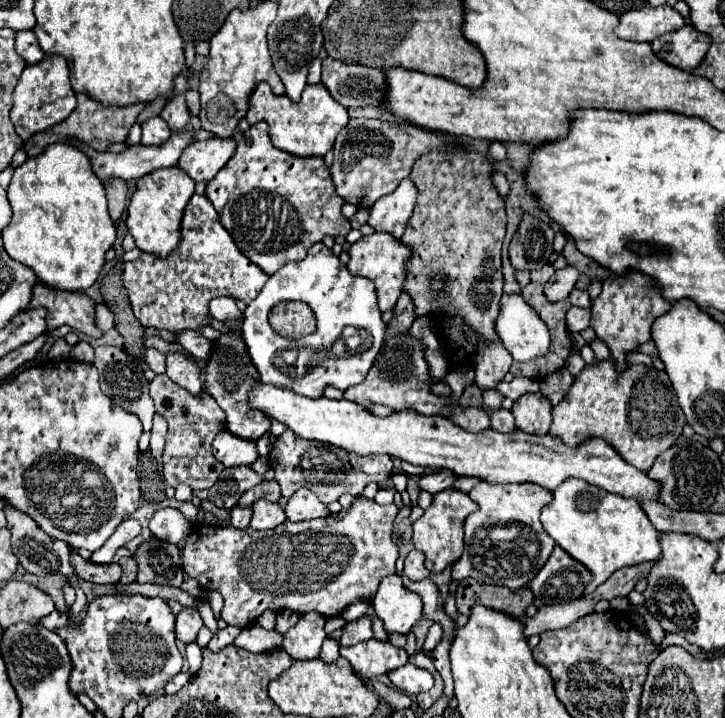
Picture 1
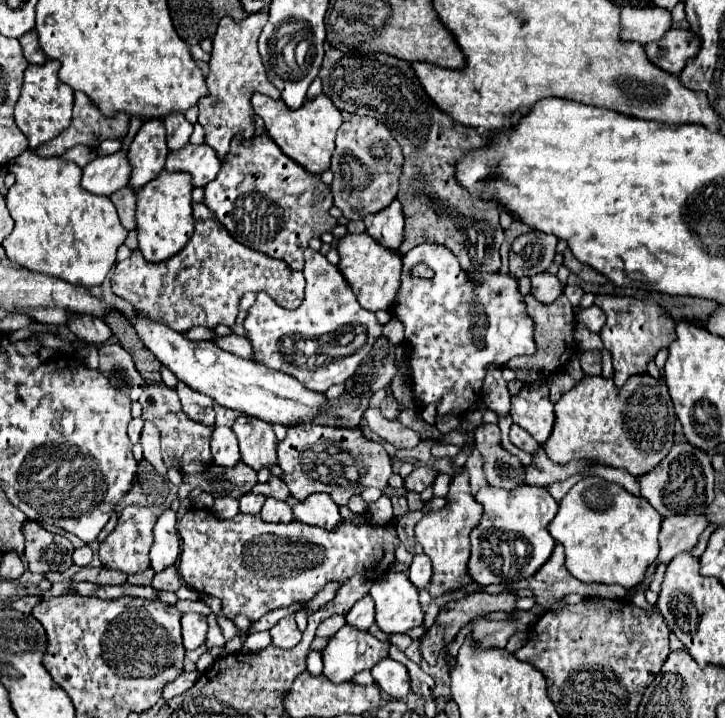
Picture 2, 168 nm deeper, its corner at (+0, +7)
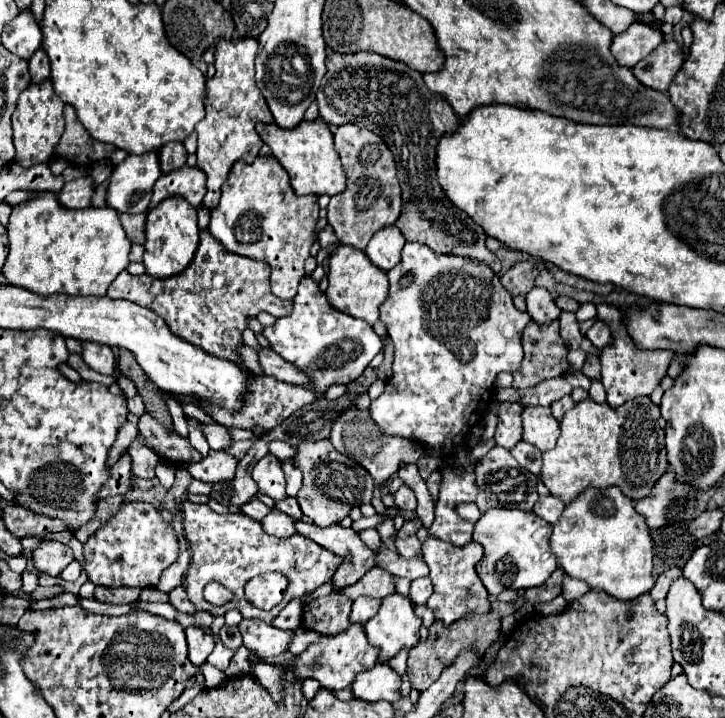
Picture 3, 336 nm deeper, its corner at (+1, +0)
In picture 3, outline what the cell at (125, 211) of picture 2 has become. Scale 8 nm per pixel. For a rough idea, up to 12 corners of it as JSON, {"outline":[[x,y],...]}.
{"outline":[[119,212],[131,242],[145,242],[145,214]]}

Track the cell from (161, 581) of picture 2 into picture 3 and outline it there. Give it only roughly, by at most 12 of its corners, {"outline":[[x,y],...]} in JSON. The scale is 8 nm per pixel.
{"outline":[[183,586],[169,592],[169,604],[179,612],[195,612]]}

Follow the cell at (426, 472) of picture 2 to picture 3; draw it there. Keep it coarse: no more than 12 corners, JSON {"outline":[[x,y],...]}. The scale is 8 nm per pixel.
{"outline":[[409,486],[395,492],[395,506],[415,510],[415,494]]}

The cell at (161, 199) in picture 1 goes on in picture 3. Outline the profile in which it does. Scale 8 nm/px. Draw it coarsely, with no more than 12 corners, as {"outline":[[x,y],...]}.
{"outline":[[169,196],[147,212],[143,264],[169,278],[193,260],[197,210]]}

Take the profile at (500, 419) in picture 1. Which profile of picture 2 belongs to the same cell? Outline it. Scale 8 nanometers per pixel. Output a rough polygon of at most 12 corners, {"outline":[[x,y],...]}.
{"outline":[[510,427],[510,443],[534,455],[540,445],[528,435],[528,431]]}

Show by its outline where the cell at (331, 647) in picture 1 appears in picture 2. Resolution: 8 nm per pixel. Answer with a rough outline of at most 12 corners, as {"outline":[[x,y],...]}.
{"outline":[[320,651],[308,653],[308,673],[322,675]]}

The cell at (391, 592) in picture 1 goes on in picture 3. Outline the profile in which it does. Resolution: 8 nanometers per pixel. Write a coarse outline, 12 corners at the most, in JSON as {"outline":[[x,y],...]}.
{"outline":[[393,592],[365,624],[387,662],[417,644],[421,624],[411,598]]}

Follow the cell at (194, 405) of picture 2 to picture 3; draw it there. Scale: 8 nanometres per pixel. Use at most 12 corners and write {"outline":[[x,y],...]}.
{"outline":[[187,416],[193,448],[207,456],[209,444],[197,418]]}

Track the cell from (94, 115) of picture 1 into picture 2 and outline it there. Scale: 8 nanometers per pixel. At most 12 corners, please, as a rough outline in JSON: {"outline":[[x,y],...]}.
{"outline":[[76,91],[68,129],[40,145],[40,157],[64,155],[74,145],[98,147],[124,139],[128,115],[108,119]]}

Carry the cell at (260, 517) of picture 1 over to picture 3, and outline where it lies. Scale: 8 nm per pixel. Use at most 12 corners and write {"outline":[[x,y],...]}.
{"outline":[[271,510],[261,520],[267,534],[287,538],[295,534],[295,520]]}

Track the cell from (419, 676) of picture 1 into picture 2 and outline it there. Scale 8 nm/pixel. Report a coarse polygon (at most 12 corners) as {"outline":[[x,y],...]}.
{"outline":[[384,657],[370,669],[374,683],[392,699],[410,693],[402,663]]}

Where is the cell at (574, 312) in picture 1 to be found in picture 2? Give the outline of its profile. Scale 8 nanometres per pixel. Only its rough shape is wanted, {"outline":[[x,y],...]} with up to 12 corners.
{"outline":[[596,305],[582,309],[576,317],[590,331],[600,333],[606,321]]}

